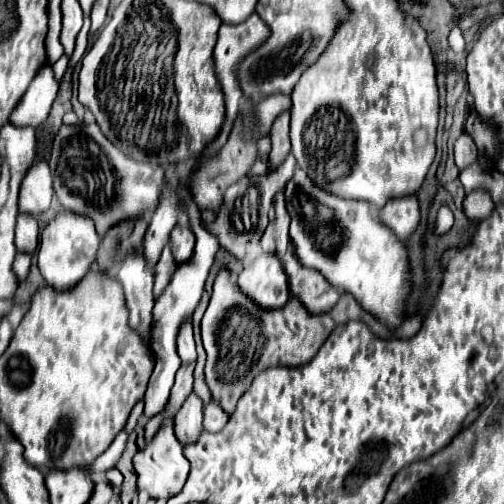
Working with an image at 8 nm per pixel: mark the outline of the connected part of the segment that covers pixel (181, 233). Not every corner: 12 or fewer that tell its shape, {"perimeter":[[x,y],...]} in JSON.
{"perimeter":[[189,227],[171,231],[171,251],[177,263],[189,261],[195,237]]}

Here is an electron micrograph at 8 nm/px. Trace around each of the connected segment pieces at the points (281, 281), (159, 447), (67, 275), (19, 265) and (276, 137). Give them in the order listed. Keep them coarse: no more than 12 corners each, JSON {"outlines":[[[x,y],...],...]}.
{"outlines":[[[273,255],[245,265],[237,285],[259,309],[289,301]],[[163,421],[135,455],[139,491],[169,499],[189,473],[183,447]],[[59,213],[41,233],[37,267],[57,291],[91,269],[93,221]],[[19,253],[13,261],[17,281],[27,277],[31,255]],[[289,113],[277,117],[271,127],[269,173],[291,151]]]}

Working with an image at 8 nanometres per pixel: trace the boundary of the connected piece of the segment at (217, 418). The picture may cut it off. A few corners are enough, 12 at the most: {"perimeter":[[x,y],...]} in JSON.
{"perimeter":[[215,403],[205,405],[203,425],[219,433],[227,423],[227,413]]}

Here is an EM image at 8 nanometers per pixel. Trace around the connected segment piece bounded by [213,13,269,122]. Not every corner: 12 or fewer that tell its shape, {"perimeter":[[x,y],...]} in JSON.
{"perimeter":[[253,13],[241,25],[221,25],[215,72],[234,121],[242,91],[237,65],[269,35]]}

